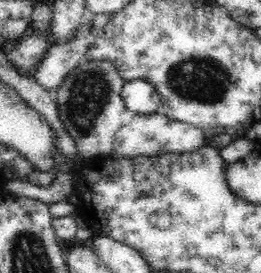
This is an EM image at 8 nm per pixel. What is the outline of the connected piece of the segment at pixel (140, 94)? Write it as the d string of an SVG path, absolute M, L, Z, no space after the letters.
M146 79L126 81L121 97L124 99L126 109L139 115L159 112L162 105L161 96Z

